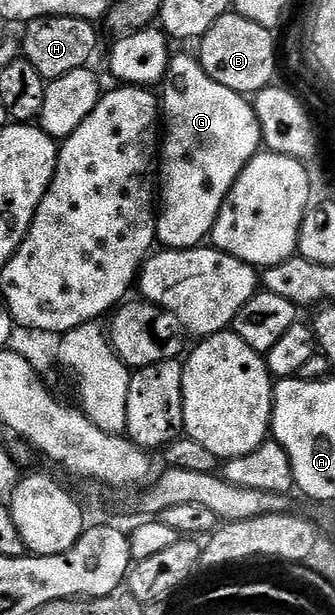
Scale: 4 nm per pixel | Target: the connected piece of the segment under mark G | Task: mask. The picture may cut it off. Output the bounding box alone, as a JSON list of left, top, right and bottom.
[156,55,262,249]

